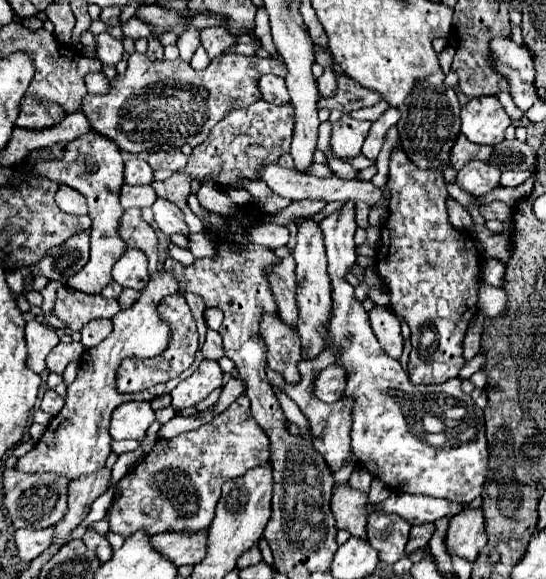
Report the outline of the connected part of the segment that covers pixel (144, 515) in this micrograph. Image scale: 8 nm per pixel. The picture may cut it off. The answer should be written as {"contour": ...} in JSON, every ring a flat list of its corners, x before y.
{"contour":[[240,395,224,413,216,415,210,423,186,431,172,439,158,439,152,451,138,463,138,467,124,475,118,481,118,499,114,499,106,511,106,519,110,523,108,531,118,533,122,537,130,537,136,531,144,529,146,535,156,535,164,531,202,531,208,529,214,519,214,509,220,499,222,483,240,477,248,469,260,467,270,461,268,439,262,427,258,427,256,419,250,415,250,401,246,395]]}

